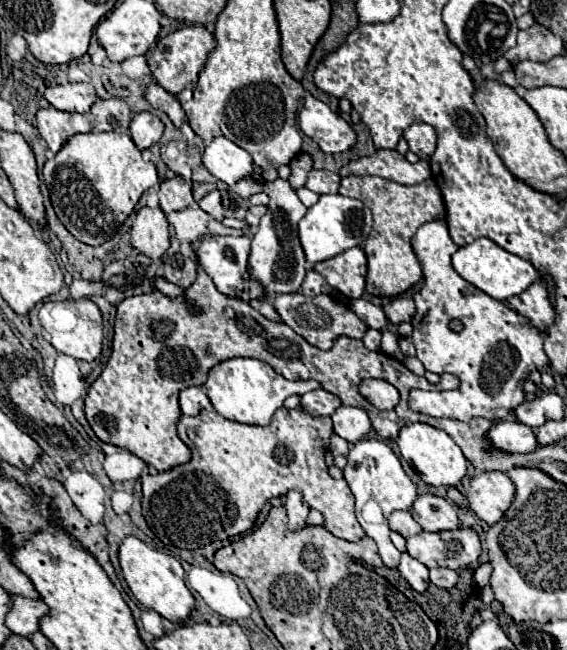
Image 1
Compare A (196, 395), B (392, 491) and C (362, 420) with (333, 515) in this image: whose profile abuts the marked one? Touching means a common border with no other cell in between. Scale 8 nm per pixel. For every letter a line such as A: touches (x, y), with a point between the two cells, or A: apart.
A: touches (198, 413)
B: touches (354, 506)
C: touches (332, 425)

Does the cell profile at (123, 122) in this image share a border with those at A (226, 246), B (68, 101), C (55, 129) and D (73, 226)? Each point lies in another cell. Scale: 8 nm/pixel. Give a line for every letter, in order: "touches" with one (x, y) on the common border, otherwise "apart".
A: apart
B: touches (91, 106)
C: touches (90, 121)
D: touches (109, 131)

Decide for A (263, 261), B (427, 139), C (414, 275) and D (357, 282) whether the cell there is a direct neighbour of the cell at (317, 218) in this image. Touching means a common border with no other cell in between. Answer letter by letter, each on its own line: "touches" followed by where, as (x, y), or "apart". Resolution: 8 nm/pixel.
A: touches (299, 239)
B: apart
C: touches (366, 206)
D: touches (337, 254)

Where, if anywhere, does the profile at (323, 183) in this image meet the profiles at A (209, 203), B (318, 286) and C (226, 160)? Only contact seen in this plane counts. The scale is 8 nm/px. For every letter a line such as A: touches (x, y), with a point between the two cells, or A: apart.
A: apart
B: apart
C: apart

